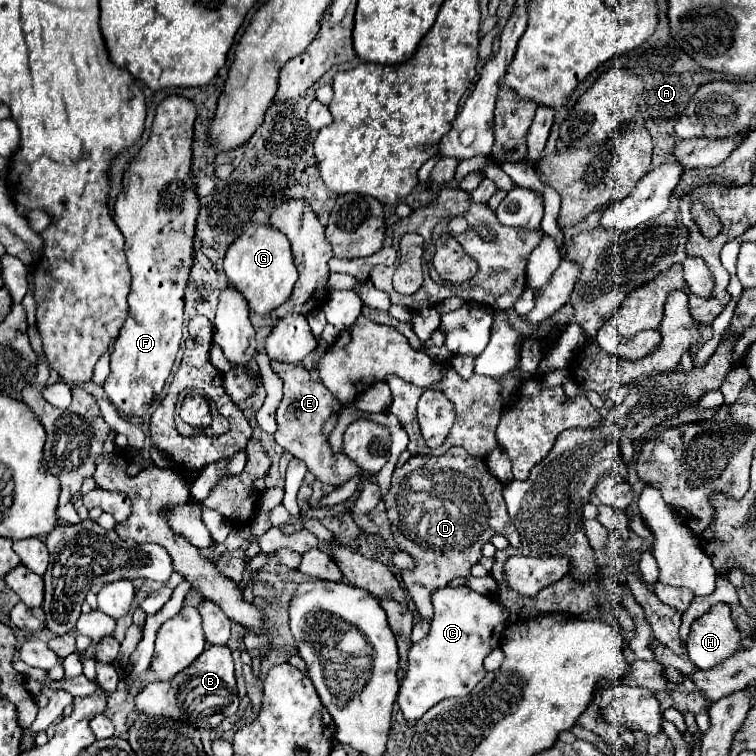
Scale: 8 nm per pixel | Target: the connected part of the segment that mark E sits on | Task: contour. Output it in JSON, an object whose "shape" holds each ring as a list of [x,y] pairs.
{"shape":[[[270,361],[270,365],[272,365],[272,371],[284,381],[284,395],[276,409],[276,423],[278,423],[278,431],[274,435],[276,443],[284,451],[292,453],[294,457],[304,459],[304,463],[308,465],[308,471],[312,471],[316,479],[320,479],[322,483],[338,487],[346,483],[350,477],[360,475],[362,469],[344,453],[332,453],[328,441],[322,437],[322,423],[332,413],[338,413],[342,409],[340,403],[332,399],[332,393],[320,381],[312,381],[310,369],[306,369],[304,363],[288,365],[280,361]]]}

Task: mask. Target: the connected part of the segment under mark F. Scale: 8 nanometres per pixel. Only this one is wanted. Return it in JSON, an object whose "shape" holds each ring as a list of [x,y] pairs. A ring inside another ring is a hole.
{"shape":[[[170,95],[156,107],[146,145],[128,163],[122,191],[114,203],[114,221],[126,241],[132,275],[128,317],[110,353],[110,375],[104,381],[108,399],[128,417],[142,417],[164,387],[182,339],[184,291],[192,267],[194,223],[200,203],[190,173],[192,129],[196,107],[182,95]]]}

